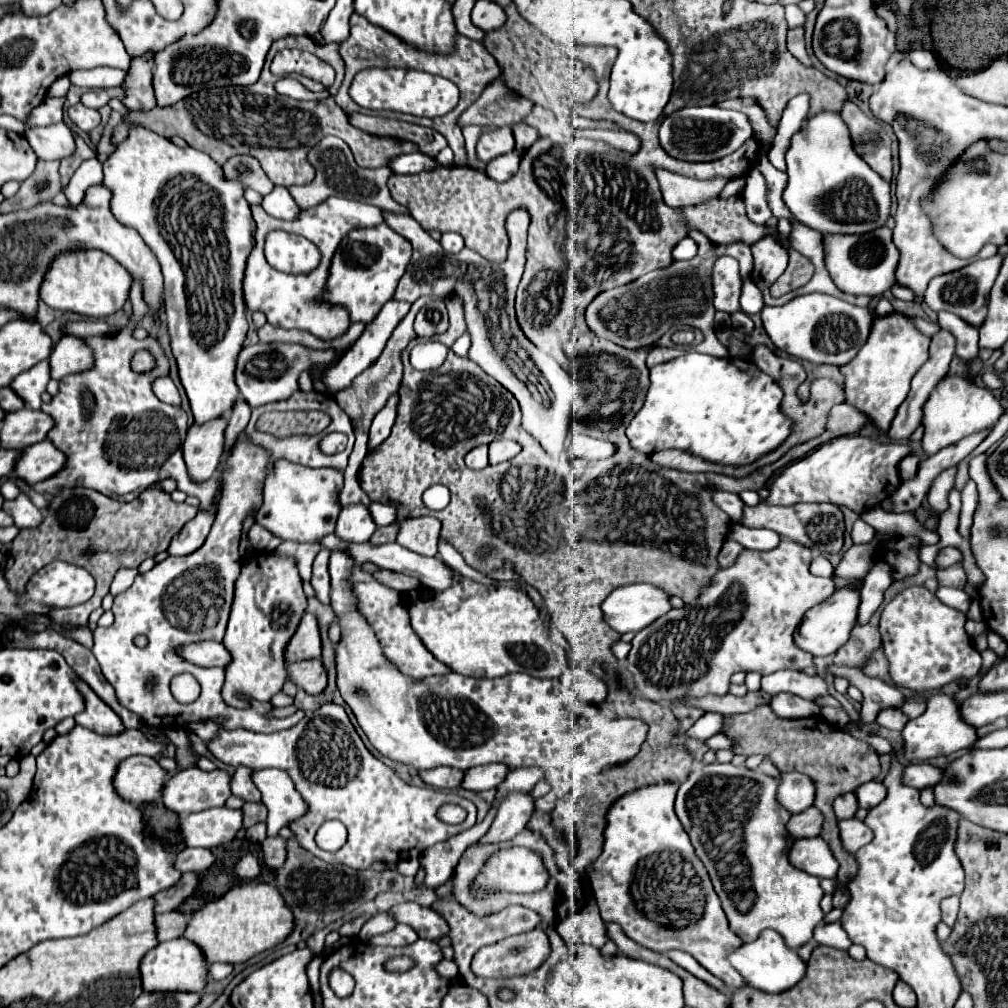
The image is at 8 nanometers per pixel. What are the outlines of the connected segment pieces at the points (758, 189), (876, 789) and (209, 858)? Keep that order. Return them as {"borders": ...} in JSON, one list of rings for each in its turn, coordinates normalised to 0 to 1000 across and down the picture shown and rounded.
{"borders":[[[[745,168],[741,172],[741,184],[737,189],[737,199],[739,199],[741,215],[753,223],[757,223],[765,215],[765,207],[761,203],[759,189],[761,189],[761,186],[759,186],[757,174],[751,168]]],[[[862,775],[862,777],[856,777],[856,779],[848,785],[848,789],[850,789],[852,801],[864,803],[864,801],[868,801],[870,797],[874,797],[874,795],[878,793],[880,783],[876,781],[874,775]]],[[[182,842],[180,846],[176,846],[176,852],[172,856],[172,860],[176,860],[176,864],[186,866],[186,864],[203,864],[209,856],[213,854],[211,846],[207,842]]]]}

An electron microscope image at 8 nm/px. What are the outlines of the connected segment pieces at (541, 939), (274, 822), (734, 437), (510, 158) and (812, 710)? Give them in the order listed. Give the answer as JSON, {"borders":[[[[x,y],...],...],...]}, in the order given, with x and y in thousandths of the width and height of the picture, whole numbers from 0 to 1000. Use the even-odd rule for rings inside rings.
{"borders":[[[[537,922],[499,932],[479,939],[467,955],[467,961],[477,969],[519,967],[533,961],[545,947],[545,934]]],[[[251,763],[251,777],[261,789],[261,797],[267,803],[265,830],[275,828],[287,814],[299,811],[305,803],[299,789],[295,789],[289,771],[279,763]]],[[[680,350],[668,358],[646,364],[646,382],[638,406],[622,424],[622,434],[632,447],[642,451],[658,445],[682,445],[691,453],[717,461],[739,461],[773,443],[785,430],[785,418],[775,410],[777,388],[769,376],[751,366],[745,356],[705,354]]],[[[507,150],[503,154],[491,156],[489,160],[483,162],[483,174],[489,180],[503,180],[505,176],[509,176],[513,172],[515,160],[517,160],[517,154],[513,150]]],[[[783,688],[769,689],[765,693],[765,699],[773,711],[781,711],[781,713],[805,711],[805,709],[813,709],[813,705],[814,705],[814,701],[811,701],[809,695],[805,695],[805,693],[801,695],[801,693],[795,693],[793,689],[783,689]]]]}

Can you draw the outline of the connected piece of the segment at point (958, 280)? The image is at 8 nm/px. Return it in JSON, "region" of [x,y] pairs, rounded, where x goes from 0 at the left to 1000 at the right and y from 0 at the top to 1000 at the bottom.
{"region":[[[987,253],[983,257],[965,259],[965,261],[961,261],[959,265],[955,265],[951,269],[943,269],[943,271],[938,271],[934,275],[924,277],[916,299],[922,305],[926,305],[926,309],[934,309],[934,307],[943,309],[943,311],[951,313],[953,316],[957,316],[957,318],[965,320],[967,324],[971,324],[975,320],[977,313],[979,313],[979,295],[981,295],[981,289],[983,289],[987,277],[989,277],[993,259],[995,259],[995,255]]]}

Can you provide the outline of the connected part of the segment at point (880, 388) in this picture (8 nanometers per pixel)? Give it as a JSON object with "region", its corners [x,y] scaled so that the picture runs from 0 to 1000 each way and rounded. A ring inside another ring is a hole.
{"region":[[[886,309],[880,314],[868,313],[868,320],[858,344],[854,344],[844,360],[834,364],[834,372],[838,376],[838,400],[850,404],[856,412],[862,412],[862,418],[874,430],[880,430],[890,404],[898,398],[902,390],[902,380],[906,372],[920,356],[922,334],[914,332],[900,313],[892,309]]]}

